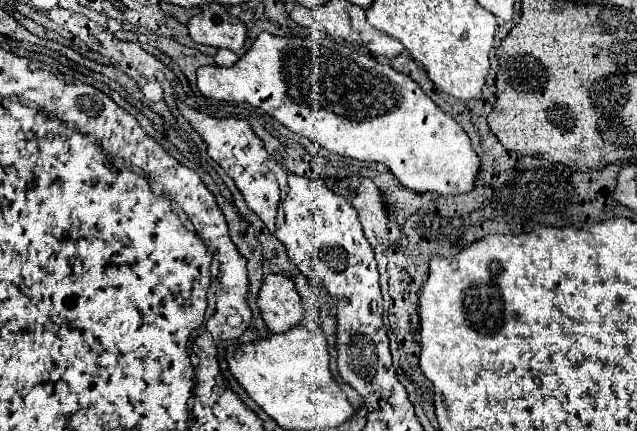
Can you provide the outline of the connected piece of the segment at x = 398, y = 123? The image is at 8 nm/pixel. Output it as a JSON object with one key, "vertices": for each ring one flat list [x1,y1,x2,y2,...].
{"vertices":[[261,33,253,47,233,67,199,67,197,87,205,97,215,101,259,107,293,133,307,137,331,153,359,161,385,163,391,173,415,193,467,193,473,189,479,173,479,159,467,133,463,133,461,125,445,115,411,77,331,39,275,37,271,33]]}

